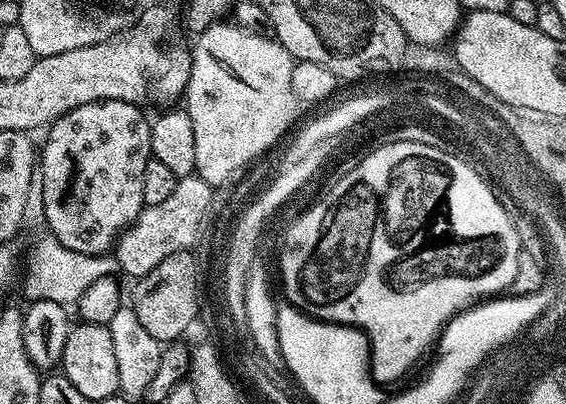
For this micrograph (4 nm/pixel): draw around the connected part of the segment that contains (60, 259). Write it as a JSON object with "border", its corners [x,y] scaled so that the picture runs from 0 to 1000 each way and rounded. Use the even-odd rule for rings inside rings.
{"border":[[[72,569],[55,587],[53,614],[46,621],[46,683],[39,691],[39,720],[48,730],[48,743],[83,740],[111,755],[131,755],[148,715],[163,705],[163,696],[196,678],[193,639],[134,626],[115,611],[88,569]]]}

